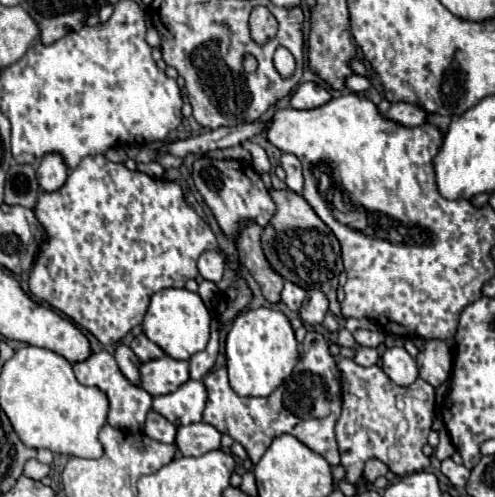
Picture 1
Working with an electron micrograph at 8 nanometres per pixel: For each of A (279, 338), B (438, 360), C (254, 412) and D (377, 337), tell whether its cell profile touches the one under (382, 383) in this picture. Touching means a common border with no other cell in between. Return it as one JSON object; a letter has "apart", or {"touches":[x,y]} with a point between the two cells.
{"A":"apart","B":{"touches":[427,382]},"C":{"touches":[340,411]},"D":"apart"}

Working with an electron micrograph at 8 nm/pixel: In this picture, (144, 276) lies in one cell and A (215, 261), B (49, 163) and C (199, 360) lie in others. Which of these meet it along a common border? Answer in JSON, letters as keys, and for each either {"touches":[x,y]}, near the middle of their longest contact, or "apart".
{"A":{"touches":[199,257]},"B":{"touches":[59,187]},"C":"apart"}

